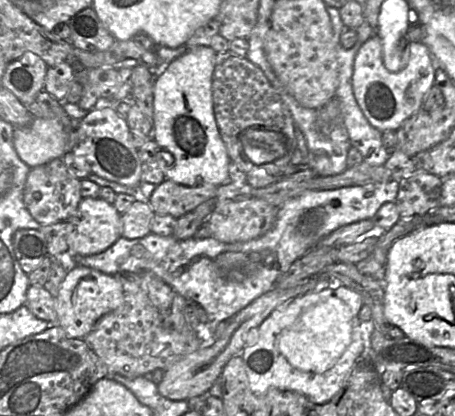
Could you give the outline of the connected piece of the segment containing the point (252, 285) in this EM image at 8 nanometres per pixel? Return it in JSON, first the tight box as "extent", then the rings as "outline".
{"extent":[72,180,399,332],"outline":[[[390,180],[386,183],[341,187],[331,190],[304,191],[289,199],[278,208],[276,222],[265,235],[247,242],[224,243],[214,237],[205,239],[190,238],[178,240],[171,236],[158,236],[150,233],[142,238],[126,239],[120,237],[105,251],[90,256],[72,256],[75,263],[98,270],[104,274],[115,275],[118,272],[141,274],[151,271],[171,286],[175,293],[186,300],[193,300],[201,305],[208,316],[212,332],[221,321],[234,317],[240,310],[255,299],[272,290],[278,278],[285,273],[292,263],[315,247],[319,241],[336,229],[366,219],[373,219],[380,207],[387,202],[395,202],[399,182]]]}

